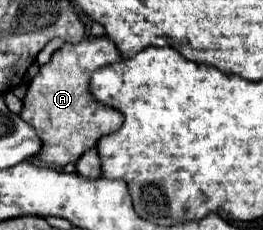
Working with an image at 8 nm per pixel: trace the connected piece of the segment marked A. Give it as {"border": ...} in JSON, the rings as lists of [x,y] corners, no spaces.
{"border":[[[108,37],[100,39],[84,39],[80,43],[66,43],[60,47],[52,59],[40,67],[38,75],[28,85],[28,91],[22,99],[24,107],[20,111],[20,117],[34,127],[38,133],[42,147],[38,151],[38,159],[46,165],[64,167],[68,163],[76,163],[80,155],[92,147],[96,147],[98,139],[114,133],[122,127],[124,117],[118,111],[112,111],[110,107],[100,105],[94,101],[88,89],[90,75],[110,63],[120,61],[118,49],[110,43]]]}

